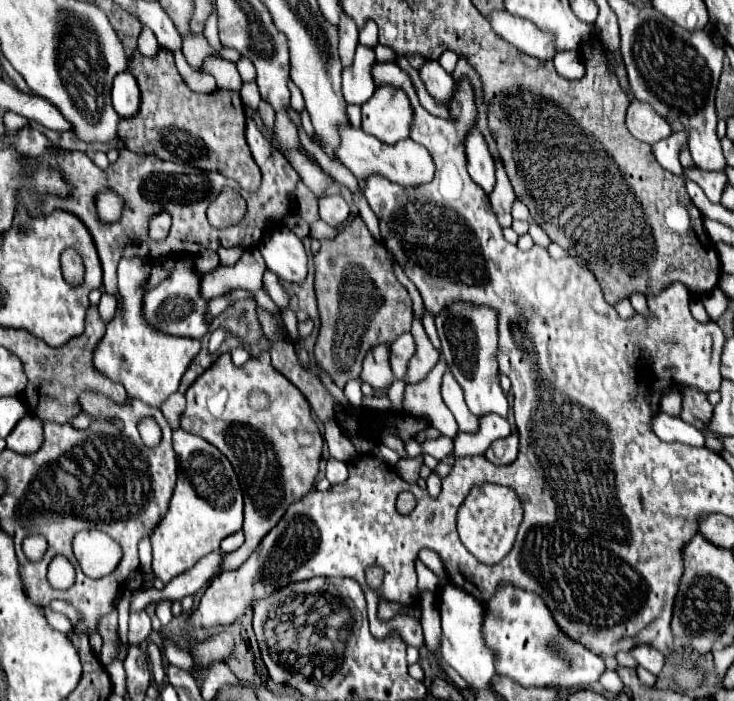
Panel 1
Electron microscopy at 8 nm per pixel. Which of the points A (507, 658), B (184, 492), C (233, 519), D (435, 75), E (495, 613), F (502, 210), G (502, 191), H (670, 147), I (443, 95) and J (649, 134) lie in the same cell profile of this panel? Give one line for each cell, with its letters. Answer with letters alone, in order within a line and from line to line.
A E
B C
D I
F G
H
J

